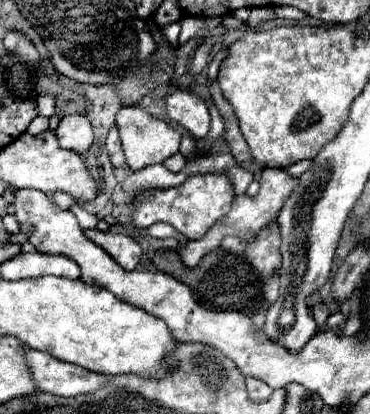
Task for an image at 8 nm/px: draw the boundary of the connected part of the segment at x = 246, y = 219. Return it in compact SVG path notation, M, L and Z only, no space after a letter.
M263 168L261 172L261 190L257 196L247 196L247 194L241 194L241 196L235 196L235 202L233 202L233 208L229 210L229 214L221 220L217 220L209 230L207 234L201 238L201 240L189 240L185 248L181 248L181 258L187 266L195 266L207 252L215 250L221 240L225 236L241 236L243 240L249 240L253 238L255 232L259 232L263 226L267 226L271 220L277 218L277 214L281 212L281 206L285 204L287 198L291 198L293 190L297 188L297 182L299 178L293 178L289 176L285 170L279 170L279 168Z

